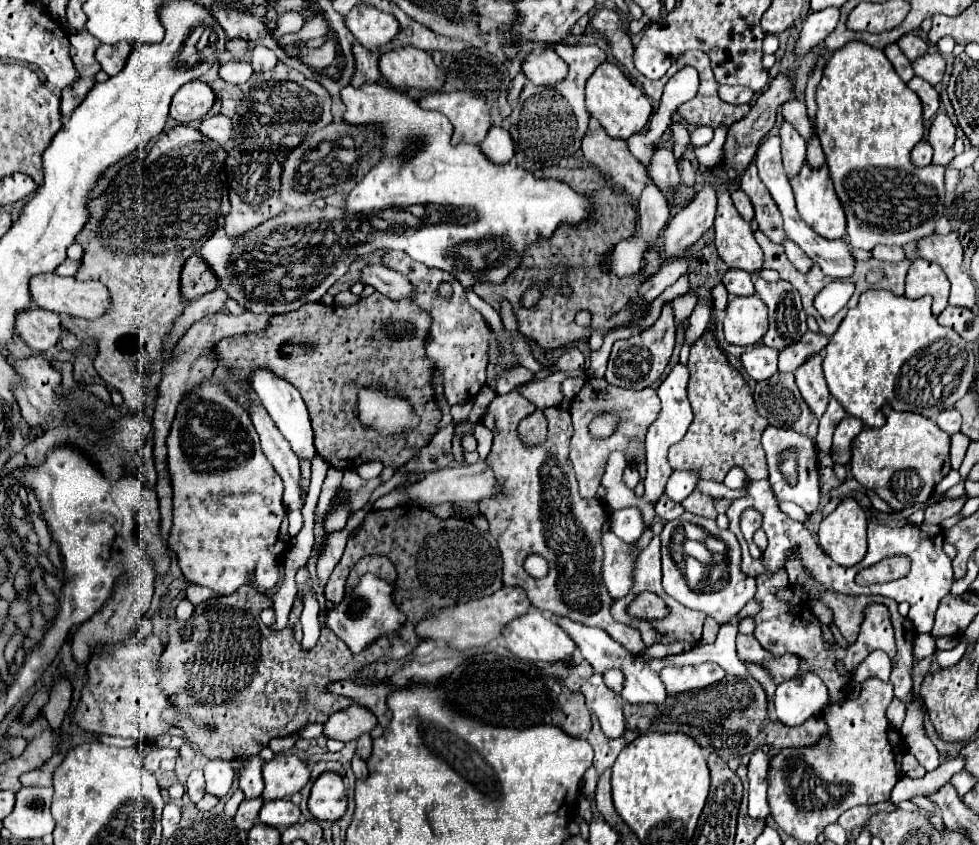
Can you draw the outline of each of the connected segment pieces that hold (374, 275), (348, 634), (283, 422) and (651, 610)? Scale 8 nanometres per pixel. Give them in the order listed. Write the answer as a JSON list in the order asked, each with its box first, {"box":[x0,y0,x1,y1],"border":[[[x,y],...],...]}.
[{"box":[360,266,412,300],"border":[[[366,266],[366,268],[362,268],[360,280],[364,284],[372,284],[380,294],[384,294],[392,300],[408,298],[412,294],[412,286],[410,286],[408,278],[386,268],[386,266]]]},{"box":[326,576,404,652],"border":[[[362,576],[358,586],[350,594],[346,594],[346,598],[338,606],[332,606],[332,612],[328,614],[326,624],[336,632],[338,638],[342,638],[350,646],[350,650],[360,652],[378,636],[392,634],[402,626],[404,614],[400,614],[392,604],[392,598],[390,598],[392,590],[394,590],[394,584],[388,584],[374,576]]]},{"box":[252,370,316,460],"border":[[[256,370],[254,372],[254,378],[252,378],[252,386],[262,402],[262,406],[268,410],[270,418],[274,420],[274,424],[278,426],[278,430],[282,432],[282,436],[290,442],[290,448],[294,450],[294,454],[300,458],[300,460],[314,460],[316,458],[316,448],[312,444],[312,422],[310,422],[310,416],[308,416],[308,408],[300,396],[300,392],[290,386],[286,380],[266,372],[266,370]]]},{"box":[626,592,670,620],"border":[[[642,592],[638,594],[626,608],[626,612],[634,618],[640,618],[640,620],[662,620],[670,614],[668,606],[664,604],[662,598],[658,598],[656,594],[650,594],[650,592]]]}]

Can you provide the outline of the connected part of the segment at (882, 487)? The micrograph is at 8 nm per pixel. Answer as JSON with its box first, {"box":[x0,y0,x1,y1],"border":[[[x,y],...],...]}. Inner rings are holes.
{"box":[850,406,952,512],"border":[[[884,406],[886,424],[882,428],[864,428],[852,442],[850,472],[868,490],[874,490],[896,512],[926,502],[936,484],[952,470],[950,436],[936,422],[914,412],[896,412]]]}

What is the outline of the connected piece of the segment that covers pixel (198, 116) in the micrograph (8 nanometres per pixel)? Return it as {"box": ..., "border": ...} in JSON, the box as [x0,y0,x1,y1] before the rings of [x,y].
{"box":[170,80,216,124],"border":[[[194,80],[182,86],[178,94],[174,94],[170,116],[182,124],[200,122],[208,114],[208,110],[214,106],[214,102],[216,102],[214,90],[208,84]]]}

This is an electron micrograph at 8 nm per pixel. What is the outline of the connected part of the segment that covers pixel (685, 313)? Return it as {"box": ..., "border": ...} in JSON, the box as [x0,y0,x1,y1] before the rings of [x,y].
{"box":[668,294,696,322],"border":[[[684,294],[684,296],[680,296],[680,298],[674,298],[672,302],[668,302],[670,306],[672,306],[672,310],[674,310],[674,320],[676,322],[682,322],[682,320],[686,320],[690,314],[692,314],[692,310],[694,310],[694,306],[696,306],[696,296],[694,294]]]}

